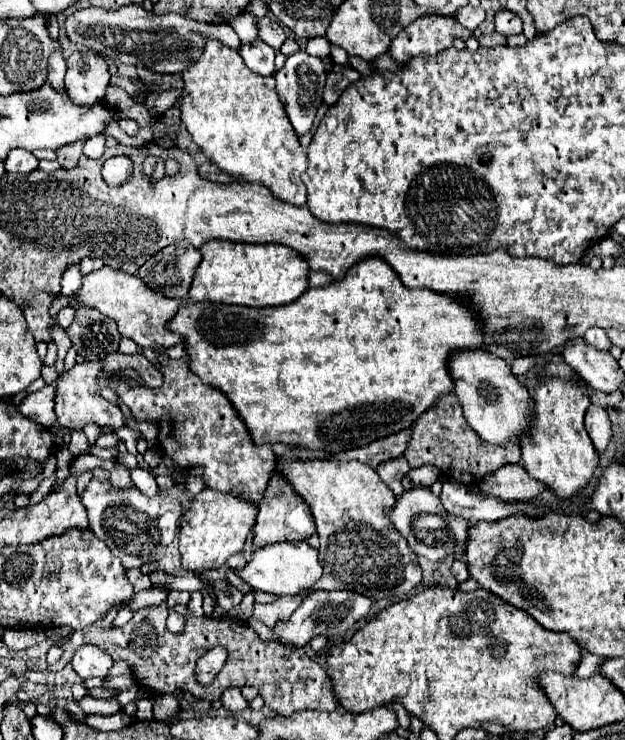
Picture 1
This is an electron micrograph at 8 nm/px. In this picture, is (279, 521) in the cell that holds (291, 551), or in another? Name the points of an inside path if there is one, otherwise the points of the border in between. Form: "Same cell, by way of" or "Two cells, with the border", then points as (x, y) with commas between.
Two cells, with the border (255, 550), (260, 550), (261, 548), (263, 548), (263, 546), (268, 546), (269, 544), (278, 544), (281, 542), (306, 541)

